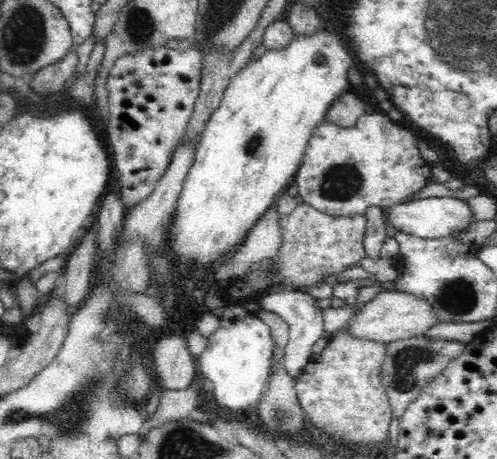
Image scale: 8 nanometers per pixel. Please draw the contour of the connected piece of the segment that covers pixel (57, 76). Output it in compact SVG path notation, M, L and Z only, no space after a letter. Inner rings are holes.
M74 46L62 60L56 60L54 64L36 72L28 83L28 88L36 95L62 91L64 82L75 73L77 63L78 55Z

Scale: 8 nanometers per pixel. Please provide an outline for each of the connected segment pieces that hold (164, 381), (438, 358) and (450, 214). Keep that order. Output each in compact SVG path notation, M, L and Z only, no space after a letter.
M172 330L168 334L154 346L156 384L164 391L184 390L192 384L197 360L191 355L184 334L174 334Z
M414 337L396 340L387 344L383 366L380 368L380 381L386 389L393 416L400 420L406 412L406 406L414 402L422 390L438 378L438 374L448 367L450 362L465 352L465 343L458 341L434 340L430 337Z
M454 197L418 198L416 202L410 204L396 204L392 208L386 206L384 212L386 212L384 216L388 216L388 220L396 230L425 238L441 237L454 231L468 230L468 226L473 221L477 221L472 217L472 210L467 201Z

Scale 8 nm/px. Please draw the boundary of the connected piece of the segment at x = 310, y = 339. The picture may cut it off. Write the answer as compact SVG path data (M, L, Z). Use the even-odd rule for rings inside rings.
M277 290L277 292L269 292L258 299L258 303L262 309L272 314L277 314L289 325L289 340L285 349L285 367L288 375L293 379L297 379L304 367L311 361L312 347L316 344L316 340L323 336L323 315L321 309L317 307L318 300L312 298L307 292L300 290Z

